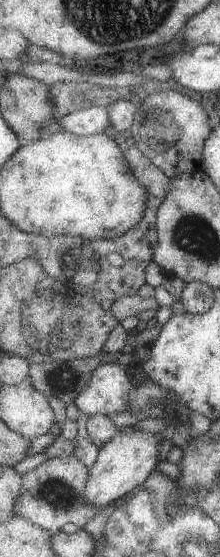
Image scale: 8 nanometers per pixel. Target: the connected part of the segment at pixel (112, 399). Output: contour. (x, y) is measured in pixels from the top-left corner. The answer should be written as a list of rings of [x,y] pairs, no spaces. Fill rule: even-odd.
[[[118,362],[100,364],[88,387],[75,399],[86,416],[120,415],[129,409],[131,394],[137,389],[130,381],[125,365]]]

